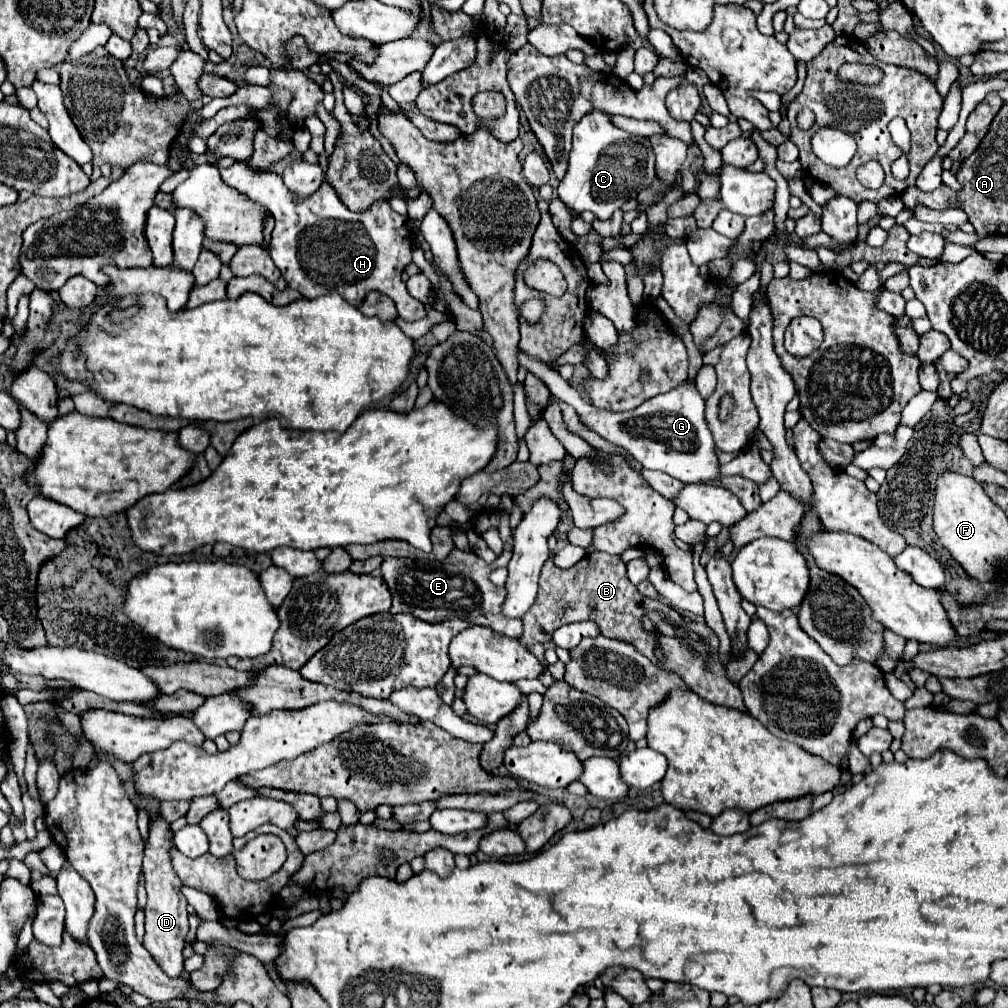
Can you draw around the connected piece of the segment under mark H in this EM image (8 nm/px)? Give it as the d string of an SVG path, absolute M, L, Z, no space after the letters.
M234 162L228 168L218 166L218 172L222 174L222 180L228 186L238 188L240 192L248 194L252 200L262 200L262 204L272 212L276 226L272 230L272 242L270 242L270 254L274 264L280 268L282 276L288 282L288 288L294 288L304 294L304 298L318 298L330 292L338 292L350 306L360 306L368 292L376 290L388 298L394 300L398 316L406 322L416 322L426 316L424 304L416 302L402 282L402 272L412 262L412 250L414 250L414 236L408 230L408 218L396 214L388 202L376 202L366 212L352 212L348 210L338 198L332 186L326 182L316 190L316 194L310 194L308 198L296 198L292 192L286 190L282 178L276 172L258 172L248 168L244 162Z

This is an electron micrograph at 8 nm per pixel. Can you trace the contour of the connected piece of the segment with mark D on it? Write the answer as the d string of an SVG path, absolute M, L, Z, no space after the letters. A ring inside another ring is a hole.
M152 818L148 826L148 838L144 846L144 888L148 892L148 904L146 904L146 936L144 936L144 946L146 950L154 956L154 960L160 964L160 968L170 976L178 978L184 970L184 958L182 958L182 948L184 948L184 938L190 930L188 926L188 912L186 912L186 898L182 896L180 888L184 886L174 872L170 864L170 850L172 850L172 832L170 824L164 822L164 818Z

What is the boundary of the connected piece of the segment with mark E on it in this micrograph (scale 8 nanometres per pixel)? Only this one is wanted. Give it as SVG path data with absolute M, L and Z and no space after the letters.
M504 546L504 552L496 558L496 562L486 564L474 552L452 550L452 554L442 562L428 560L410 560L410 558L384 558L382 576L392 594L392 612L410 612L426 622L444 622L450 618L464 618L472 624L488 626L498 634L506 634L512 638L522 636L522 620L520 618L504 618L500 604L504 604L506 588L498 588L490 582L490 572L506 566L512 558L512 546Z

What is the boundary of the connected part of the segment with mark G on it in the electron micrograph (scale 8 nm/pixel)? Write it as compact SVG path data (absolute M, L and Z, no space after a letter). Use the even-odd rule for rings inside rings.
M518 352L518 364L524 366L528 372L532 372L536 378L542 378L542 382L546 382L550 392L558 396L562 402L570 404L586 426L590 426L608 442L626 448L644 468L666 472L684 484L698 484L720 476L712 434L704 420L704 398L698 394L694 382L692 384L684 382L682 386L666 394L646 400L634 410L614 414L608 410L592 408L586 400L580 398L576 390L568 386L568 382L558 374L558 370L550 368L550 364L530 358L524 352Z

